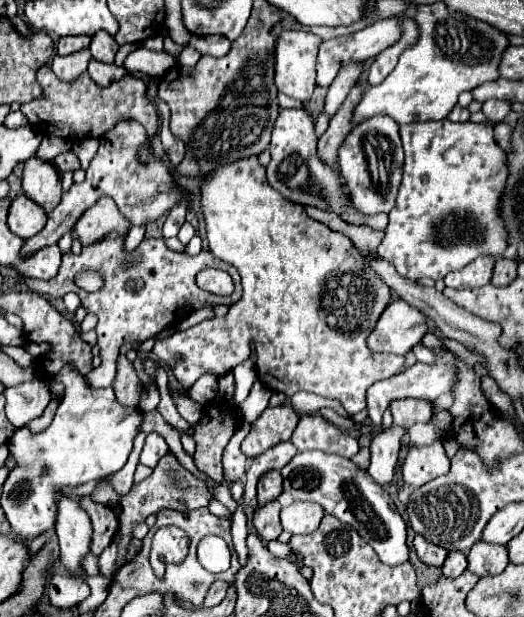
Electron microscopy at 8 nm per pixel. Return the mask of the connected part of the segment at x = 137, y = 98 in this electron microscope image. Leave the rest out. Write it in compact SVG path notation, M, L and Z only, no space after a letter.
M49 64L41 66L37 72L37 82L43 88L43 94L31 102L21 104L21 112L27 120L37 126L43 134L59 136L59 138L99 138L103 130L115 126L115 122L123 118L137 120L145 126L149 138L159 130L159 112L155 104L147 98L147 86L141 78L133 74L125 74L119 82L113 82L107 88L97 86L87 72L83 72L73 82L63 82L49 70Z

